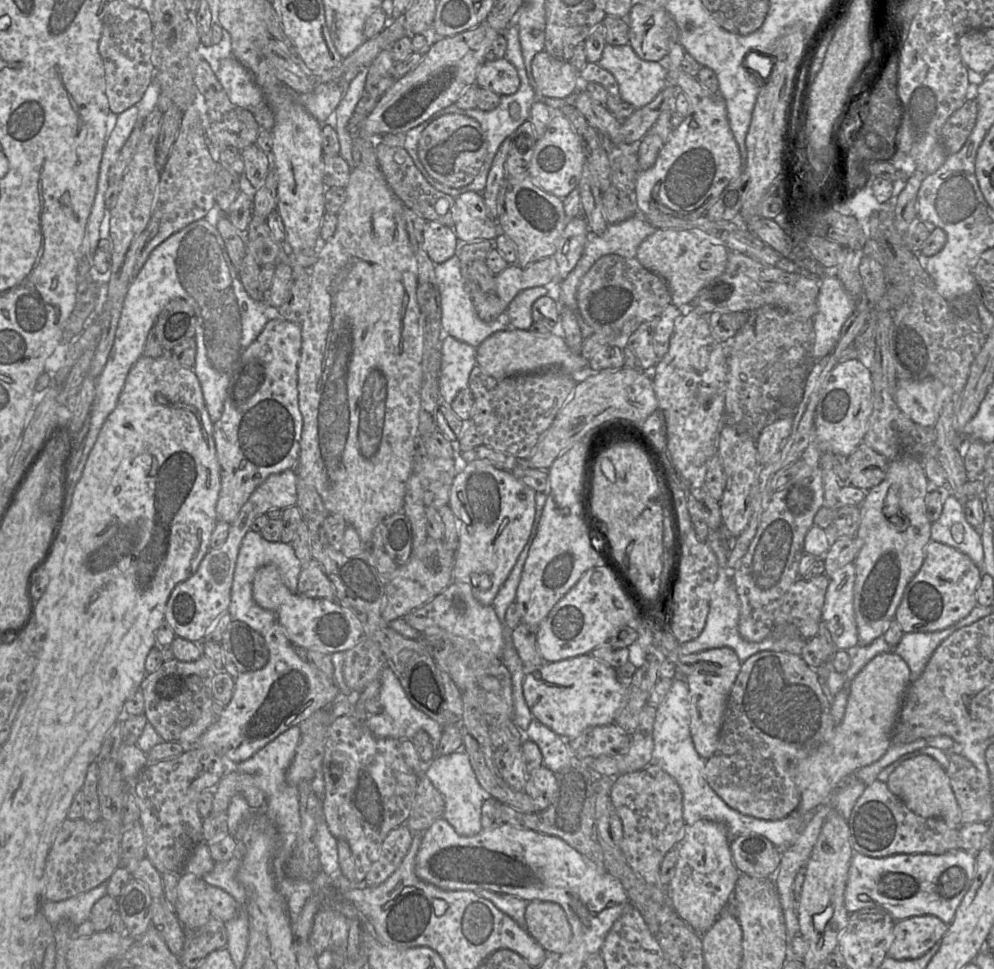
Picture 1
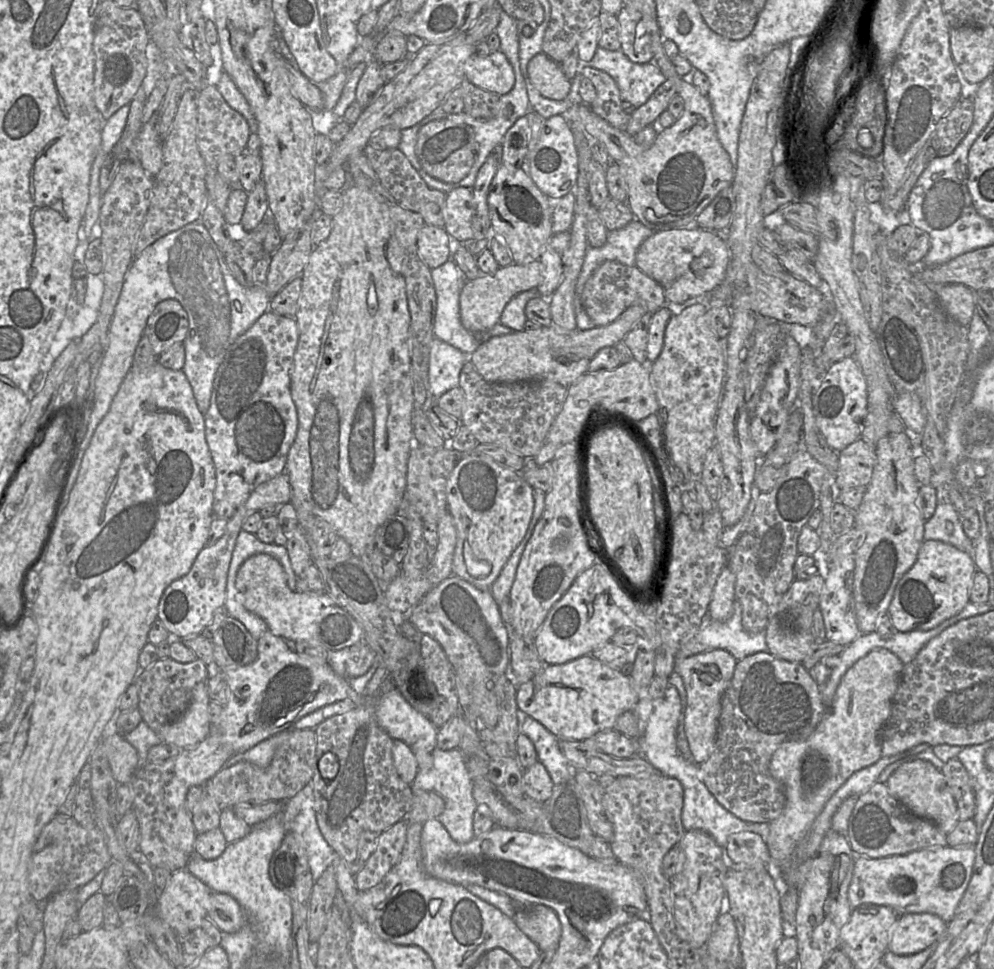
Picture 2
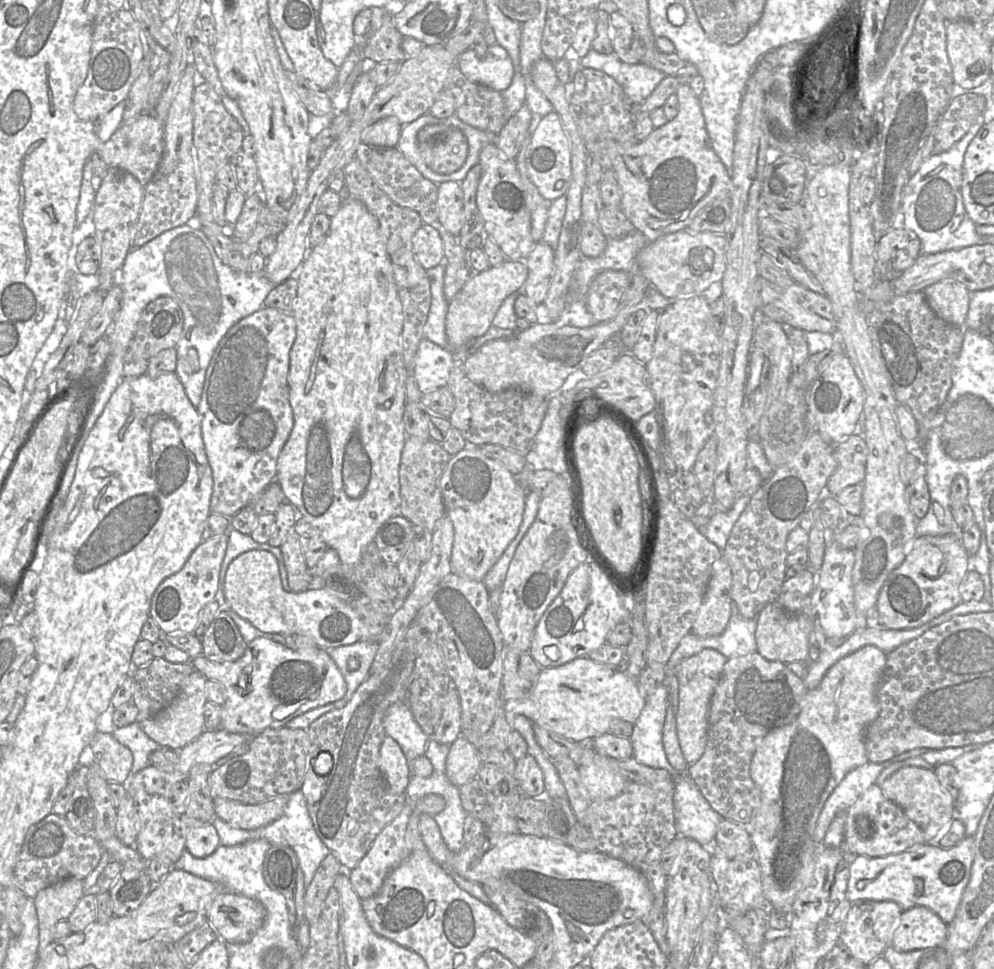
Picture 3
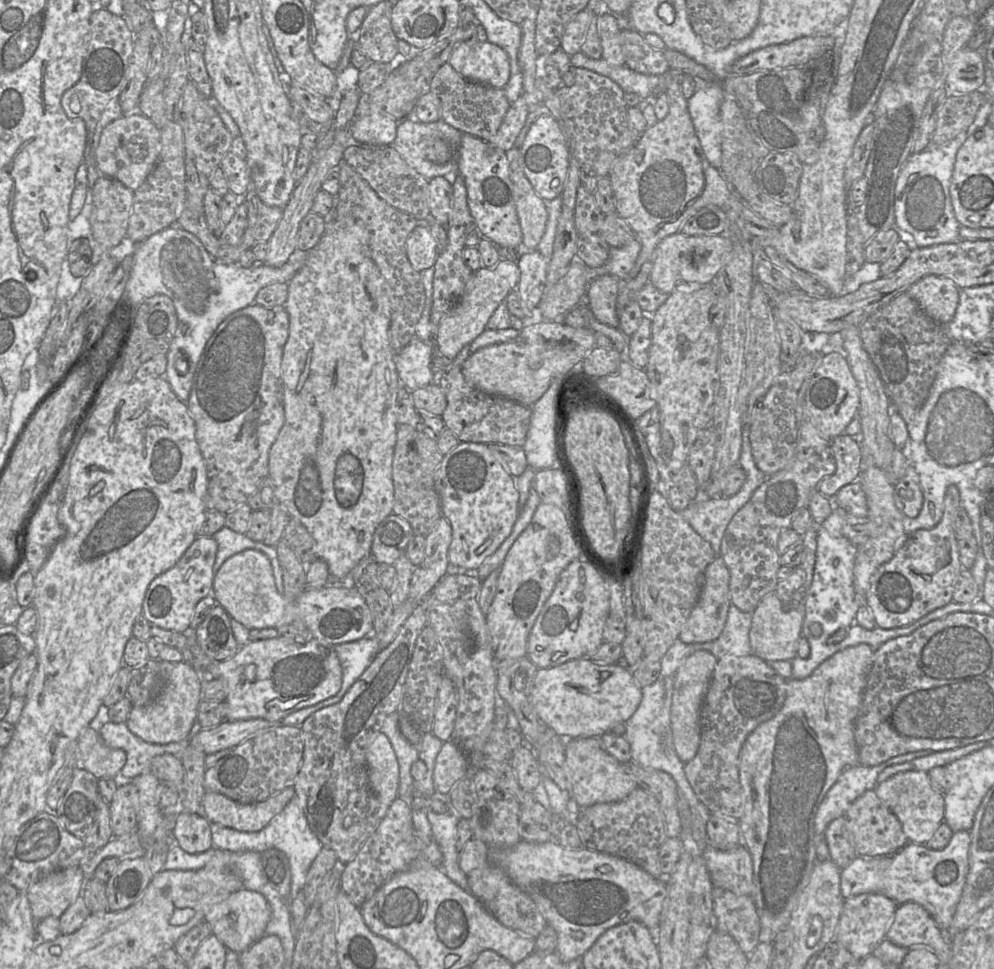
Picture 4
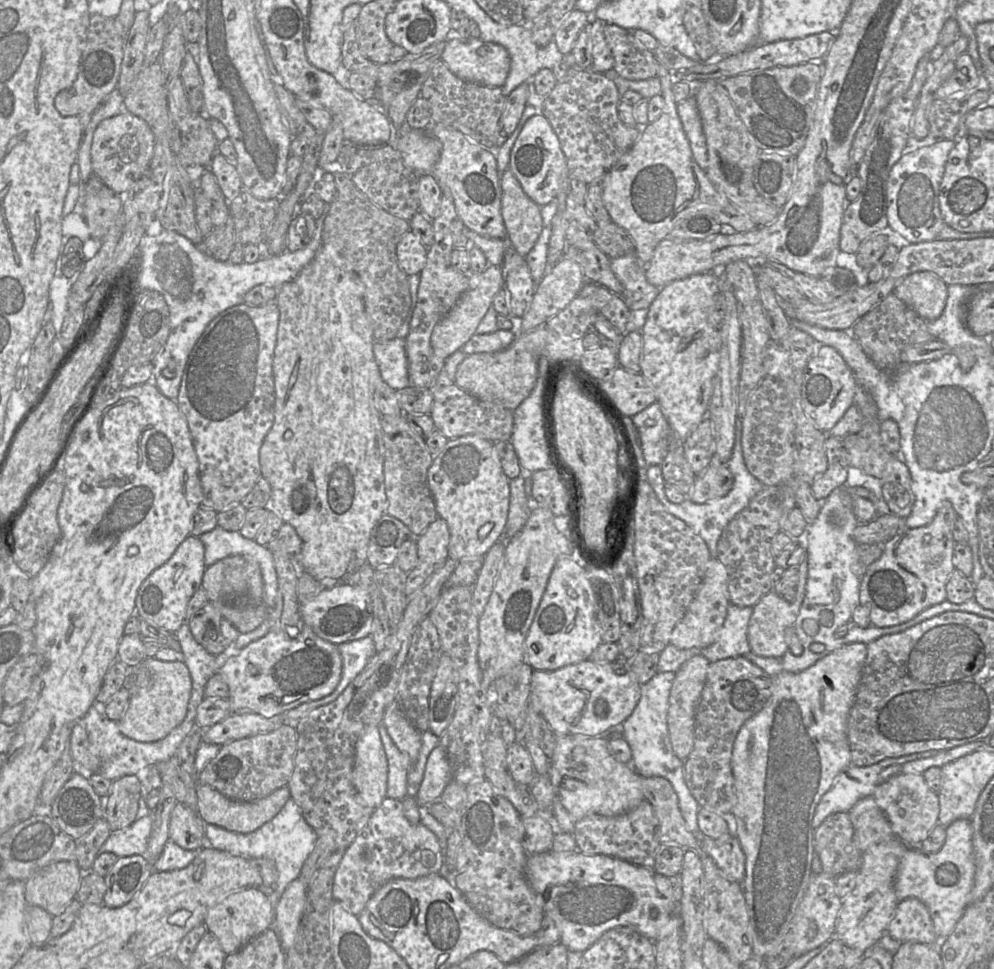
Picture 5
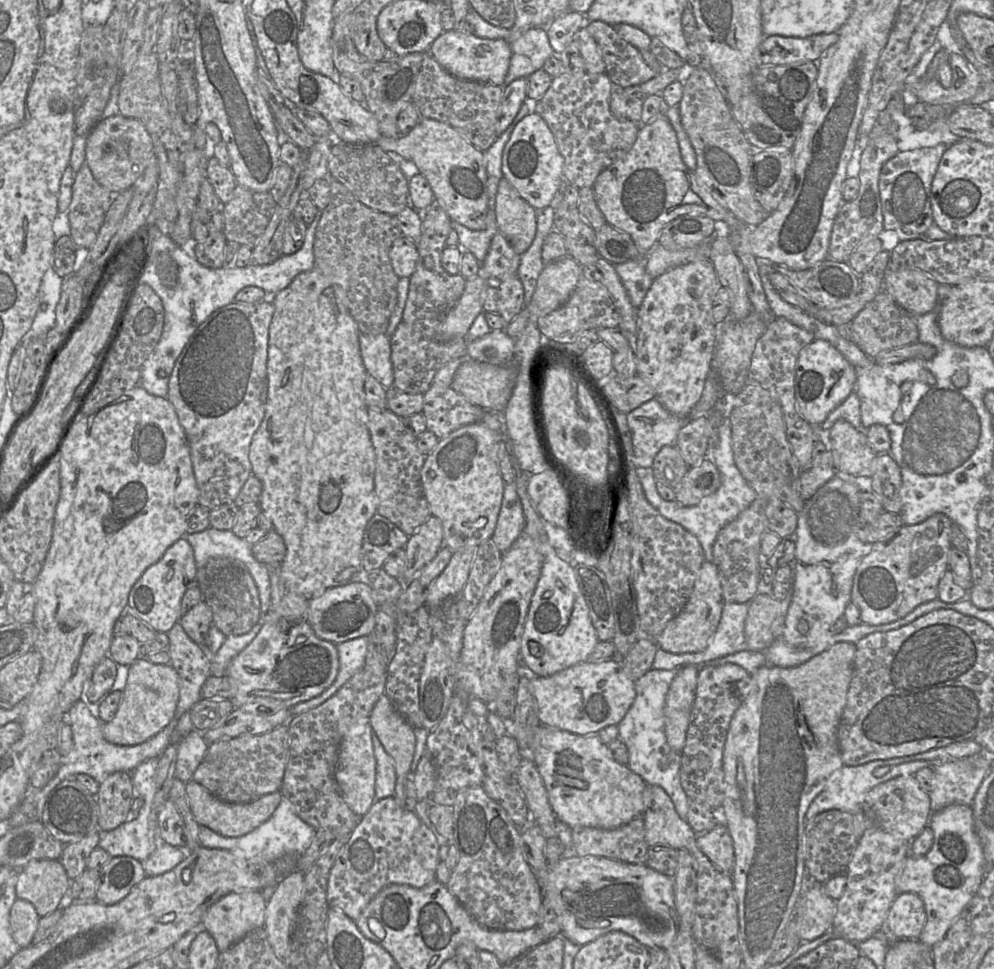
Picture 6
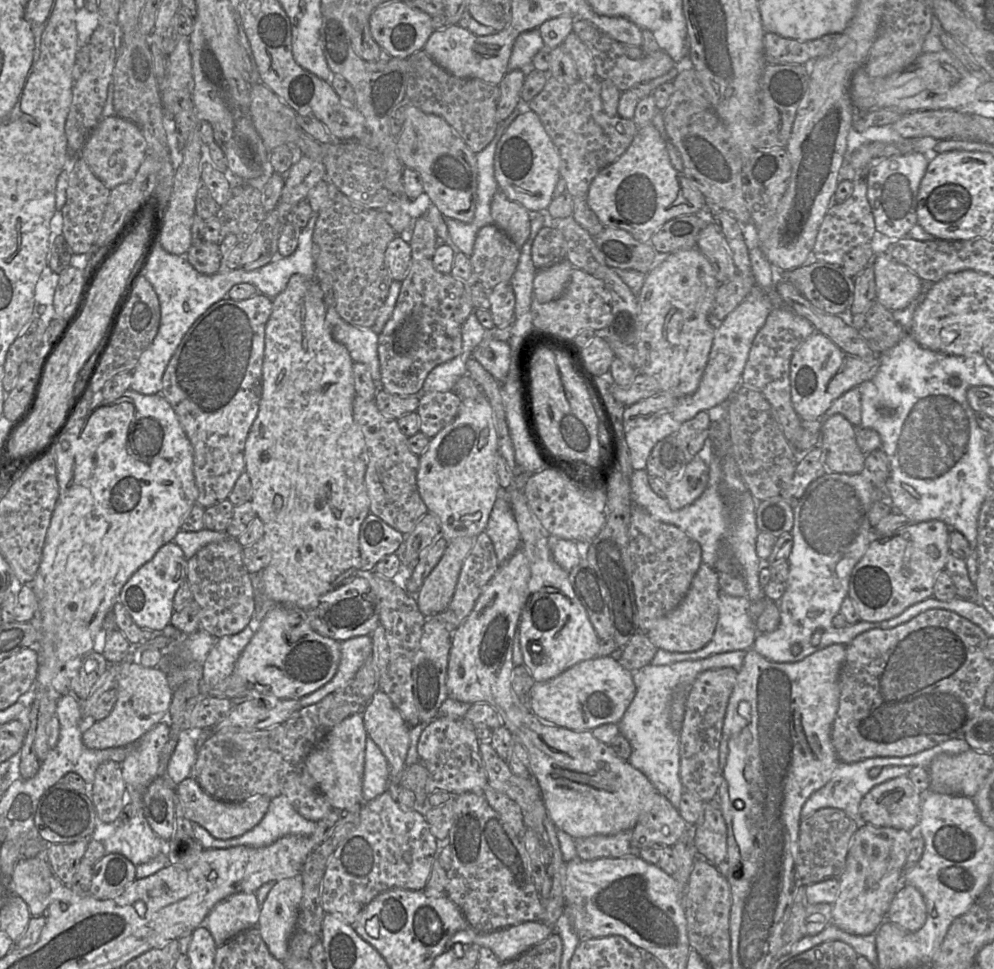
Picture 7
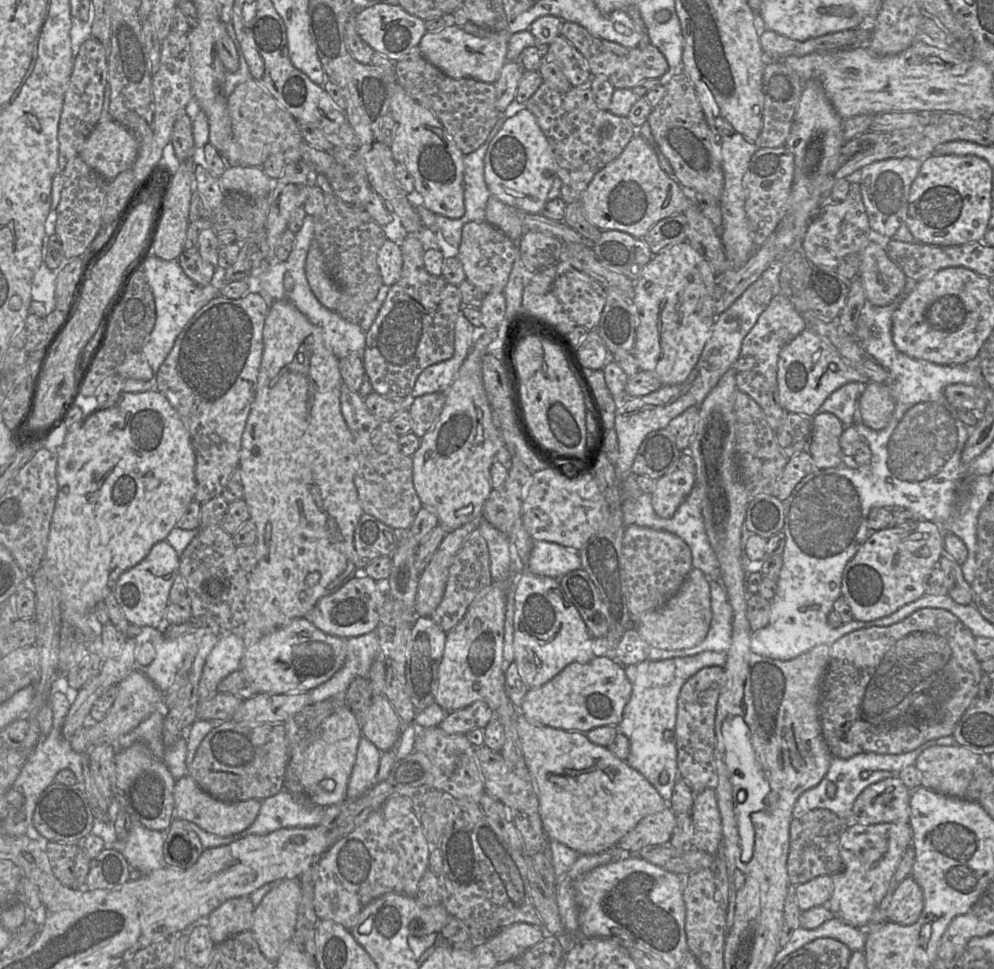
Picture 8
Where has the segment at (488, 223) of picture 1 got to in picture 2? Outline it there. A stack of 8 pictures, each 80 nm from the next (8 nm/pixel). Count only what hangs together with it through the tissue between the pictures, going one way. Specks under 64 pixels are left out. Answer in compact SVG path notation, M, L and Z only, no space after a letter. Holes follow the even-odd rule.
M456 187L446 193L443 210L444 229L459 241L474 238L472 218L475 214L472 188Z

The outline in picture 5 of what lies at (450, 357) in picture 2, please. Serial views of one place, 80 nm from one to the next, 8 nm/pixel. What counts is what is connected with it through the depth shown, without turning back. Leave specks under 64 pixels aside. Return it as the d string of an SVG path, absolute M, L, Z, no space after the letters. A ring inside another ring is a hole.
M403 338L375 341L373 354L381 377L390 388L398 390L410 386Z

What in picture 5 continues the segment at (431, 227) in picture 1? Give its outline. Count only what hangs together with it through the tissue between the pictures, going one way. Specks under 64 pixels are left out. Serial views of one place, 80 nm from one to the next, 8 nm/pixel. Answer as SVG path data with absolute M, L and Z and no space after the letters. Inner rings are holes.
M412 231L406 232L396 248L400 269L407 275L420 273L427 259L427 247Z

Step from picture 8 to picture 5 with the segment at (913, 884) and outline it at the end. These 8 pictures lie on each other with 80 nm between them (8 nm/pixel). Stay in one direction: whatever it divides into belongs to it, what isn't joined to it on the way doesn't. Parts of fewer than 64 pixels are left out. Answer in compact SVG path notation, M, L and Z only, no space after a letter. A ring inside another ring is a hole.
M906 898L897 904L887 932L900 942L920 942L938 946L938 938L928 908L917 898Z

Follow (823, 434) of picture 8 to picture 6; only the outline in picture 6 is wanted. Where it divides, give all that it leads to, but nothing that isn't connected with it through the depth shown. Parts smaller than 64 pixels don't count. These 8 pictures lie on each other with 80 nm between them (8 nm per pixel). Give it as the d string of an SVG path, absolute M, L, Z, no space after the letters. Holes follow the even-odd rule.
M845 420L836 421L830 428L833 459L838 472L872 477L871 464L877 453L867 442L866 429L859 431Z

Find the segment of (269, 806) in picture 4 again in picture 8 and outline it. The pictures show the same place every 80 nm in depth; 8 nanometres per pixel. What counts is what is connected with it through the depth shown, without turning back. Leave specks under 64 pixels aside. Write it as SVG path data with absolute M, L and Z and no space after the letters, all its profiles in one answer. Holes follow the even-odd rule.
M190 774L176 780L173 795L175 818L195 823L201 829L221 837L231 836L247 829L255 821L261 808L261 800L257 799L219 801L204 791Z

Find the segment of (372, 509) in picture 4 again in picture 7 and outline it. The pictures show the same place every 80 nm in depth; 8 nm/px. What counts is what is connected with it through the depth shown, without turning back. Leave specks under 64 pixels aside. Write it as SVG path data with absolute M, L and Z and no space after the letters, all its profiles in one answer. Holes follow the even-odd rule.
M293 274L286 288L272 299L272 311L265 329L265 354L262 369L262 395L259 411L253 422L245 443L245 472L252 485L251 503L256 516L264 523L262 539L270 541L272 558L269 565L261 572L261 591L272 605L283 605L308 611L314 608L319 598L340 586L351 582L354 573L362 569L359 549L360 528L370 514L370 499L365 484L366 446L363 434L353 419L353 400L356 396L353 379L353 363L346 347L332 336L332 327L343 319L335 306L328 304L320 284L315 279L306 279L300 274Z

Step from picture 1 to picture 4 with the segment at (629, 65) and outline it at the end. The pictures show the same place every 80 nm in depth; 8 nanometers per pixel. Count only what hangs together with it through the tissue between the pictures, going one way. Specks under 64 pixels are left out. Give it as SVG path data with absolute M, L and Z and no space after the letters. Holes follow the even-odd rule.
M581 52L575 53L570 56L571 65L574 67L582 67L588 70L599 73L606 76L617 83L625 93L635 93L642 99L649 99L654 96L654 92L658 89L662 89L662 75L646 75L636 72L628 67L624 66L612 66L608 64L604 59L593 59L587 57Z

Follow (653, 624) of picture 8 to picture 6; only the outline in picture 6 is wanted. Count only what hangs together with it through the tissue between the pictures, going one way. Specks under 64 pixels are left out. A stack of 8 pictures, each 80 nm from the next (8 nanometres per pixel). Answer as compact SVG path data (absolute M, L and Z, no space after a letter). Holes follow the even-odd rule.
M704 561L683 610L667 624L657 638L658 647L674 654L696 653L704 650L716 633L724 602L718 569L713 562Z

